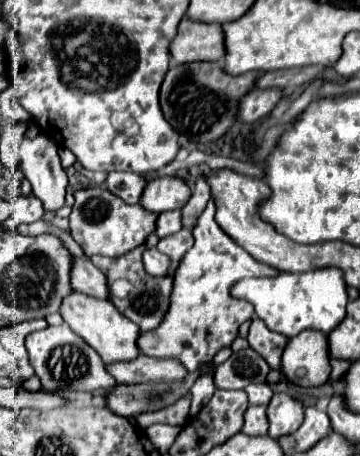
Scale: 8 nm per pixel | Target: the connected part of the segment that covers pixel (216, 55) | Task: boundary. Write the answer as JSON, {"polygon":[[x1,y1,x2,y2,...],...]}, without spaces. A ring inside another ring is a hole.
{"polygon":[[182,19,178,33,170,43,170,55,178,65,194,61,220,61,220,57,224,57,220,25]]}

